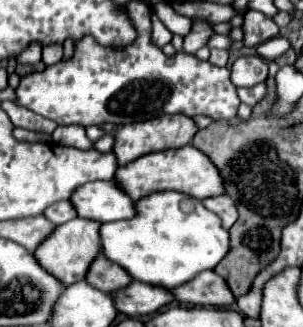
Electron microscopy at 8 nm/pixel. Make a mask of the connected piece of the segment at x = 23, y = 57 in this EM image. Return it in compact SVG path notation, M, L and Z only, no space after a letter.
M31 44L25 52L21 52L17 56L19 64L37 64L41 60L41 46L39 44Z

